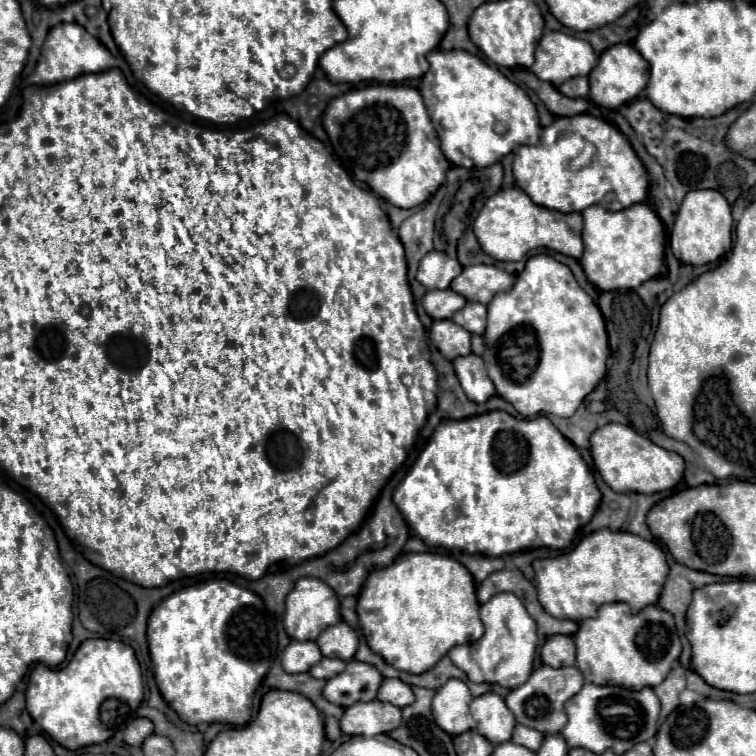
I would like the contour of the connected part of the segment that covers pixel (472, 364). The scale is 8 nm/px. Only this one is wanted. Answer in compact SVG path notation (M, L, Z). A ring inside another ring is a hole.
M470 353L466 357L456 357L454 359L454 369L456 375L460 379L460 385L466 393L466 397L470 397L470 401L486 401L492 395L496 395L494 383L490 381L488 373L486 373L486 365L482 361L482 357Z

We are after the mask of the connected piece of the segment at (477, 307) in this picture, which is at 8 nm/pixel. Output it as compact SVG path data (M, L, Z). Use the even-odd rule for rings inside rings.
M468 301L468 303L454 315L454 321L456 321L458 325L462 325L464 329L468 329L470 333L482 335L484 329L486 329L486 305Z

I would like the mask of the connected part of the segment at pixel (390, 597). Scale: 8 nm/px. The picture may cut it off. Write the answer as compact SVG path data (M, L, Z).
M404 553L386 567L374 567L358 595L358 617L370 649L396 669L424 673L454 645L482 637L476 585L470 571L440 553Z

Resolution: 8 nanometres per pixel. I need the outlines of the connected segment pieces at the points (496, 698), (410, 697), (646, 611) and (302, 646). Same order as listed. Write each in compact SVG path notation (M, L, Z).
M488 691L476 697L470 703L470 711L478 723L478 733L482 733L488 741L494 741L494 745L508 741L512 737L512 729L516 721L498 693Z
M384 679L378 689L378 701L386 701L402 709L414 701L414 693L412 687L400 679Z
M626 603L602 605L594 617L580 621L573 640L576 643L576 667L582 669L586 681L594 685L612 683L634 691L660 685L682 651L674 617L658 605L648 605L640 609L640 613L634 613Z
M290 641L282 653L282 667L286 673L304 673L322 659L316 641Z

